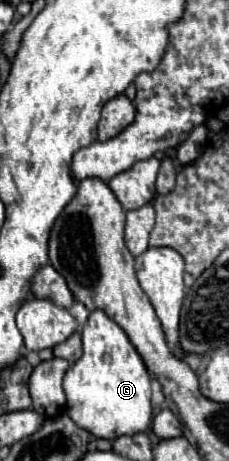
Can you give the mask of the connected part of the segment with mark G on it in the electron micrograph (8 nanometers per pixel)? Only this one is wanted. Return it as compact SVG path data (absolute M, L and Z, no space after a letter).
M92 310L82 328L82 346L82 358L64 376L68 416L96 438L114 440L146 432L152 418L150 374L128 334L104 310Z

